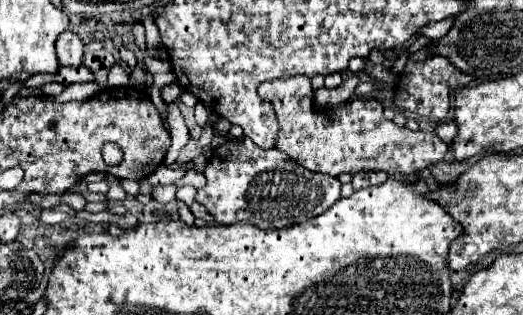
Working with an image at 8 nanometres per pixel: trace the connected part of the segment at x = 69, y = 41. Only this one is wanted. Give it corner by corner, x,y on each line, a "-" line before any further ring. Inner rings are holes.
63,32
57,38
57,58
61,66
79,68
83,64
83,54
85,54
85,44
79,40
77,34

